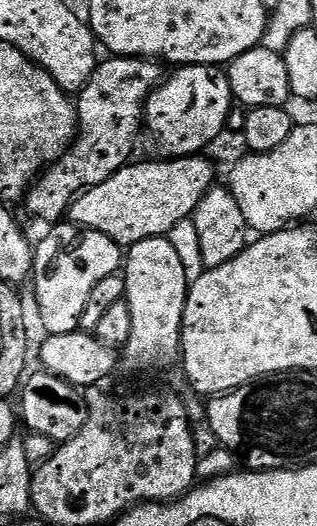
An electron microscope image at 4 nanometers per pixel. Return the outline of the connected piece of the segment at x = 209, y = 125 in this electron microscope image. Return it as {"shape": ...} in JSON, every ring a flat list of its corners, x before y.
{"shape":[[187,64,176,69,173,77,158,84,145,104,144,123,153,131,157,144,161,147,160,155,165,158,178,156,196,156,204,153,212,139,226,130,229,112,235,107,233,91,228,75,220,67,211,64]]}

